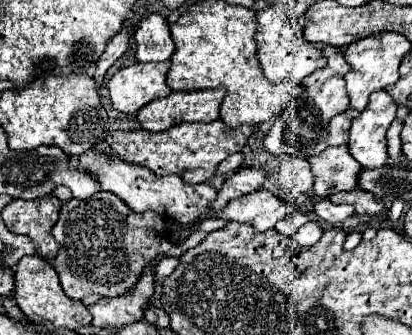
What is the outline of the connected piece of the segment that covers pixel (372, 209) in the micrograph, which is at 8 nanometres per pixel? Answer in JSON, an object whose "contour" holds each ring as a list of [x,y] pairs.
{"contour":[[[346,191],[346,193],[336,193],[330,197],[332,203],[350,203],[356,209],[356,215],[364,217],[364,215],[378,215],[384,211],[382,203],[378,203],[376,199],[370,199],[370,195],[366,195],[366,191]]]}

